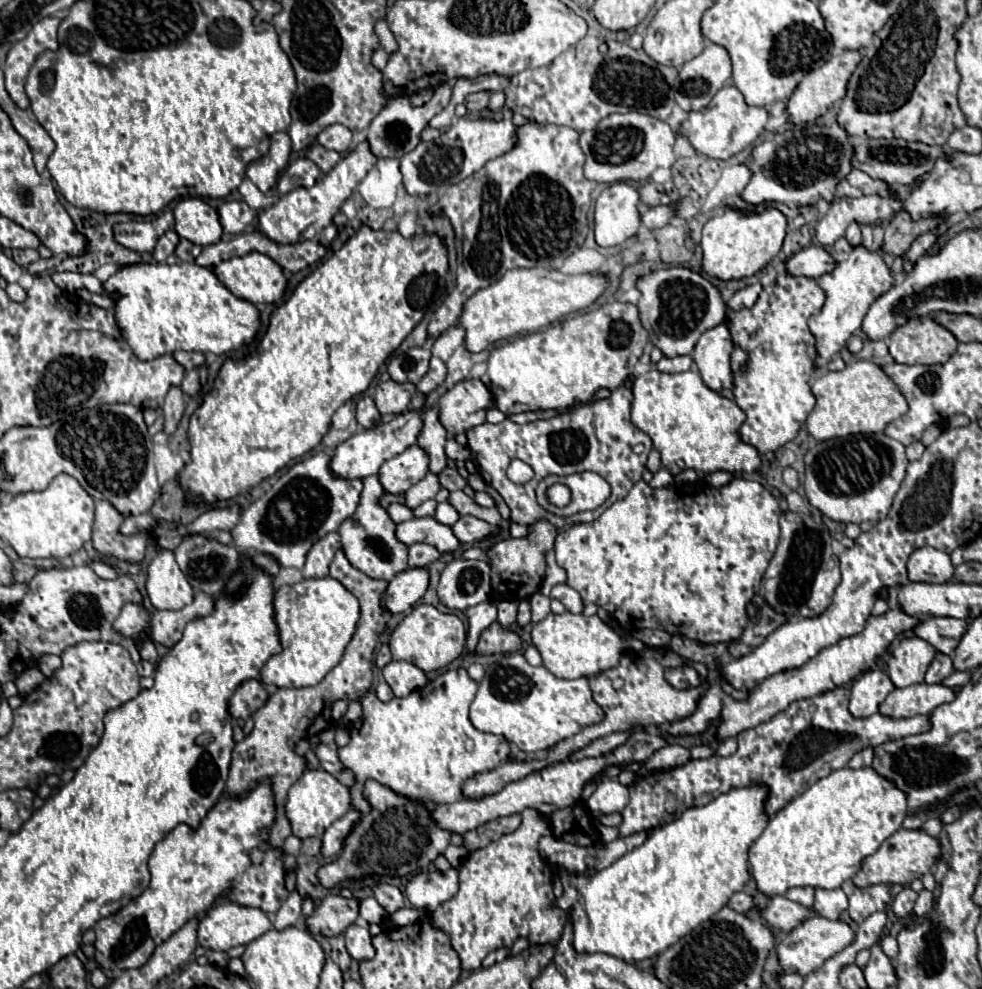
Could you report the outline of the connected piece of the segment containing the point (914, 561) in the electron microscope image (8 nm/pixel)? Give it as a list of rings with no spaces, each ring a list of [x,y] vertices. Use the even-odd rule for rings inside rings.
[[[920,547],[908,557],[908,579],[922,583],[946,583],[954,575],[948,553],[934,547]]]

